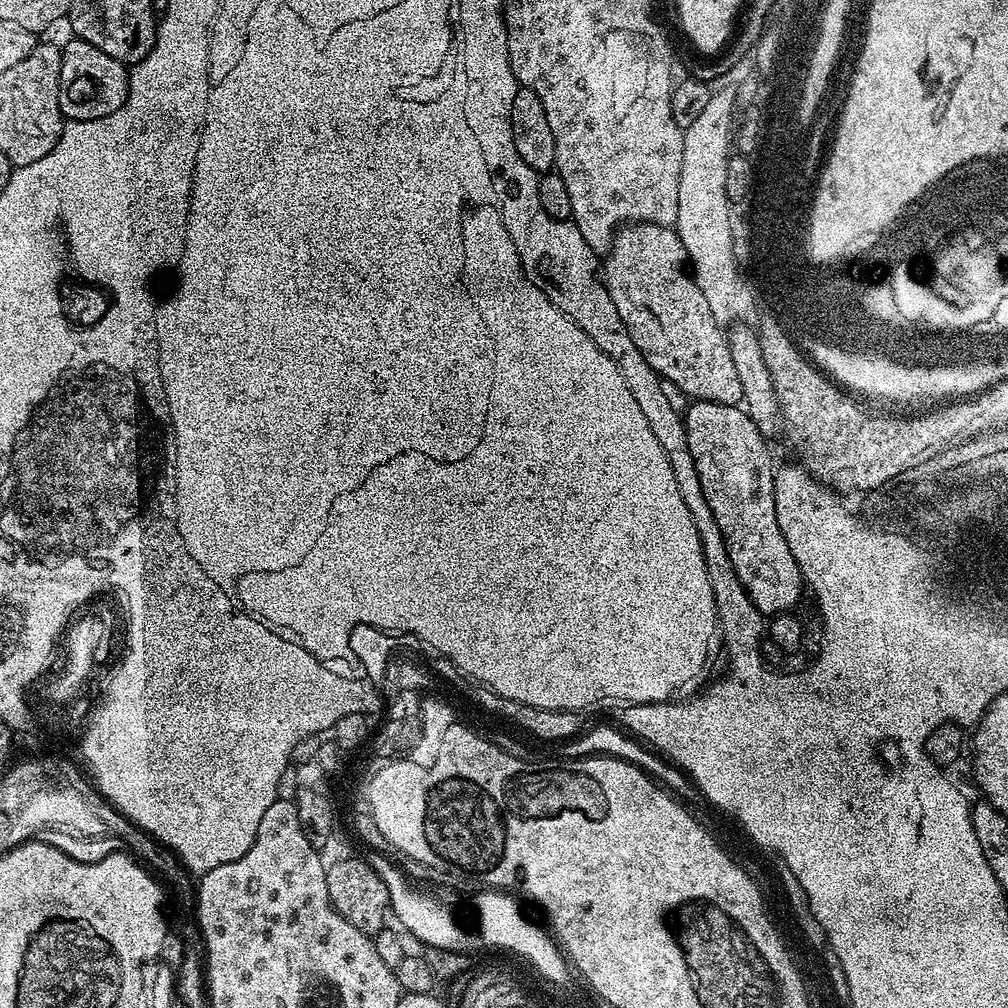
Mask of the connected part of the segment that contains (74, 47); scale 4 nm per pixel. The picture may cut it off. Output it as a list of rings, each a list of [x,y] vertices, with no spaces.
[[[69,39],[68,45],[63,45],[60,54],[60,93],[58,102],[64,115],[65,121],[70,120],[93,120],[94,118],[106,118],[114,114],[127,100],[128,94],[128,73],[129,69],[122,62],[110,58],[103,50],[98,50],[98,46],[90,46],[90,42]]]

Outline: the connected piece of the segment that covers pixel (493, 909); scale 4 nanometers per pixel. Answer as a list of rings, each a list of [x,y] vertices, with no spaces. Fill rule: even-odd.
[[[488,890],[483,893],[482,898],[484,901],[480,904],[480,936],[490,947],[517,952],[529,960],[533,969],[544,968],[548,976],[556,976],[556,980],[569,983],[570,964],[559,943],[547,931],[544,933],[534,921],[524,917],[519,904],[521,901],[515,895],[504,890]]]

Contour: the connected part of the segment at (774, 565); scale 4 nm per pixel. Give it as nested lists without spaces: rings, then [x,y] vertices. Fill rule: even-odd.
[[[698,400],[689,403],[683,417],[690,454],[694,454],[696,459],[698,482],[702,482],[702,494],[718,522],[720,536],[725,539],[728,557],[737,578],[747,585],[753,585],[754,590],[770,590],[772,586],[782,586],[784,582],[802,586],[802,564],[794,562],[796,552],[788,545],[789,537],[780,528],[773,508],[775,482],[772,456],[768,453],[769,441],[748,417],[747,411],[735,404]]]

